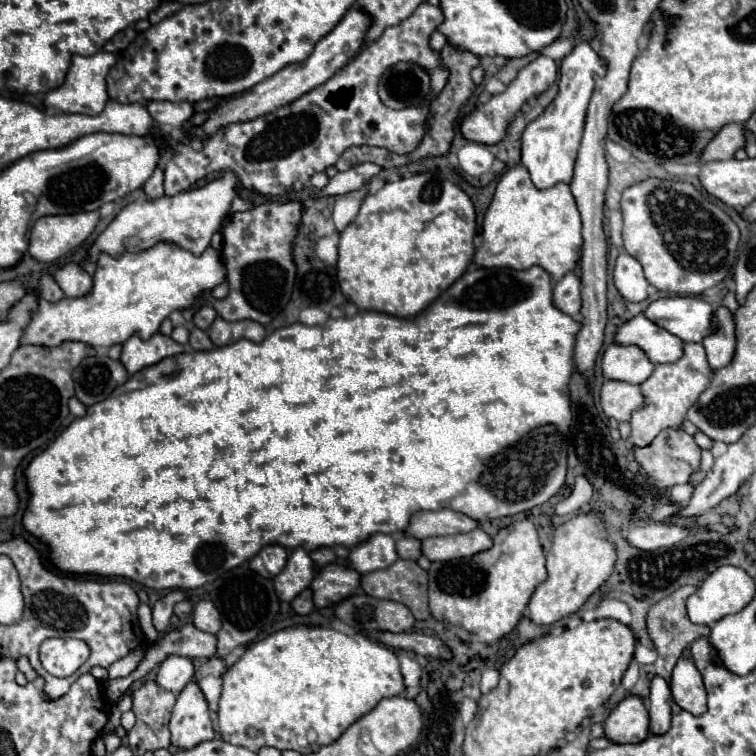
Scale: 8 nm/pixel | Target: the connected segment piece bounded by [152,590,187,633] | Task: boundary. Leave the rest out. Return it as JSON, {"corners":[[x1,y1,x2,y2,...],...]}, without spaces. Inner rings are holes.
{"corners":[[171,590,166,597,154,603,152,607,152,625,158,633,164,633,168,629,170,617,172,617,172,607,180,601,186,599,186,593,180,590]]}

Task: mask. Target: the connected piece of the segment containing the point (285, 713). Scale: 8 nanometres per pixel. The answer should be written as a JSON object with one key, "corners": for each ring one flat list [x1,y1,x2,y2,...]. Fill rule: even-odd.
{"corners":[[308,625,288,627,248,645,232,669,222,675,222,681,218,731,224,741,250,751,276,747,280,751,292,749,300,755,317,752,320,747,334,743,354,721,374,709,380,699,404,693,400,663,392,649,378,641,370,641,364,635,344,635,334,629]]}

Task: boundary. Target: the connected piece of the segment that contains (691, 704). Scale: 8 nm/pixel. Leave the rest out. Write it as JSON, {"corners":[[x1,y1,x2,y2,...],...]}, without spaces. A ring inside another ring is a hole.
{"corners":[[678,659,672,679,670,679,674,701,690,711,692,715,702,715,706,711,706,689,702,675,690,659]]}

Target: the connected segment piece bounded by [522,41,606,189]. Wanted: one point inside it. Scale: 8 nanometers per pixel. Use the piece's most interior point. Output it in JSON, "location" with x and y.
{"location":[549,145]}

